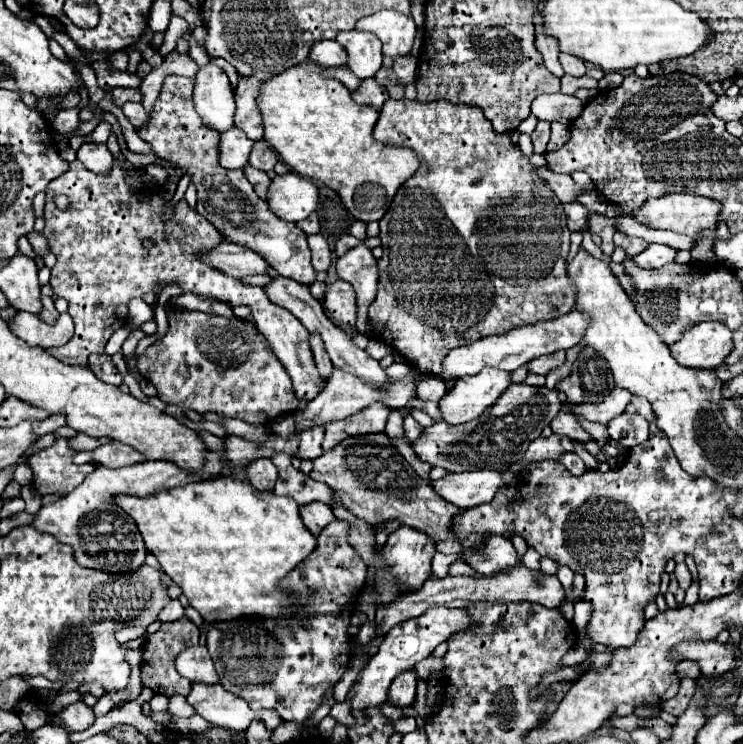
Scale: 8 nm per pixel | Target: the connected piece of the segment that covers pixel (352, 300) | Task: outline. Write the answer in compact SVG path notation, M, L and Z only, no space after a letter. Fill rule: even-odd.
M338 279L330 285L324 295L324 307L328 309L330 317L342 325L354 327L356 323L356 295L350 283Z

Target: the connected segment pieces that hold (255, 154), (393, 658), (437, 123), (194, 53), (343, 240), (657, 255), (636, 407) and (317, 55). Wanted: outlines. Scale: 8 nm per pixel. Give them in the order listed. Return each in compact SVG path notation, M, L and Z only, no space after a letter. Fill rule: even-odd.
M258 141L254 143L254 151L250 153L250 165L262 171L272 171L274 165L278 163L276 151L272 151L272 147L266 141Z
M435 605L416 619L408 619L408 623L400 623L400 627L392 627L392 631L388 631L386 639L382 641L378 653L372 657L372 661L368 661L360 677L352 683L346 697L350 711L364 711L368 707L378 707L386 703L388 687L398 673L414 667L418 661L426 659L436 645L448 641L456 631L464 631L468 627L476 627L476 623L472 623L472 617L468 615L468 609L444 609L441 605Z
M388 99L380 111L378 123L374 127L374 139L384 145L402 145L416 153L420 167L412 177L408 177L396 197L392 199L388 211L380 219L380 241L382 241L382 257L378 259L380 269L380 281L378 281L378 295L374 303L368 307L368 321L372 325L368 337L376 339L384 345L388 345L388 337L392 341L396 353L406 359L406 363L422 373L422 375L440 375L444 357L462 345L474 343L476 339L484 339L488 335L502 335L522 325L534 325L540 321L552 321L574 307L574 291L570 279L566 279L566 259L570 251L570 231L566 227L566 213L562 209L562 203L556 199L556 195L544 185L544 181L534 173L534 167L528 163L528 157L524 157L510 141L510 135L498 135L492 129L492 123L478 111L478 107L466 107L466 105L452 105L448 101L432 101L432 103L418 103L408 99Z
M188 37L188 41L190 41L190 57L196 61L196 65L198 67L202 67L202 65L206 65L208 63L208 57L206 57L206 51L192 39L192 37Z
M342 235L342 237L338 239L338 243L336 243L336 255L342 257L346 251L350 251L352 247L356 247L358 243L360 243L360 239L356 239L356 237L352 237L352 235Z
M650 243L646 251L642 251L640 255L634 257L634 261L644 267L644 269L658 269L670 261L674 261L678 249L664 245L664 243Z
M632 397L632 403L626 407L626 411L628 413L640 413L650 423L649 430L651 434L659 431L658 427L654 425L654 411L652 411L648 399L644 399L644 397Z
M320 41L312 47L310 55L312 61L320 63L322 67L346 67L348 55L344 51L344 47L336 41Z

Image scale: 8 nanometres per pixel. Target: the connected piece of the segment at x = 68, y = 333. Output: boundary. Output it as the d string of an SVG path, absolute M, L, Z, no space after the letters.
M18 311L14 315L10 329L14 335L24 339L28 345L42 347L42 349L60 347L60 345L68 343L74 335L74 323L72 323L72 317L68 313L62 313L56 319L56 323L48 325L48 323L40 321L34 313Z

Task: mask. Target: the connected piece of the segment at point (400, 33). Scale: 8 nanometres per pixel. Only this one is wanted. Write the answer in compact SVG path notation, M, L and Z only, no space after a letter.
M378 11L356 23L356 29L370 31L382 41L382 51L388 57L410 55L416 37L416 25L408 15L398 11Z

